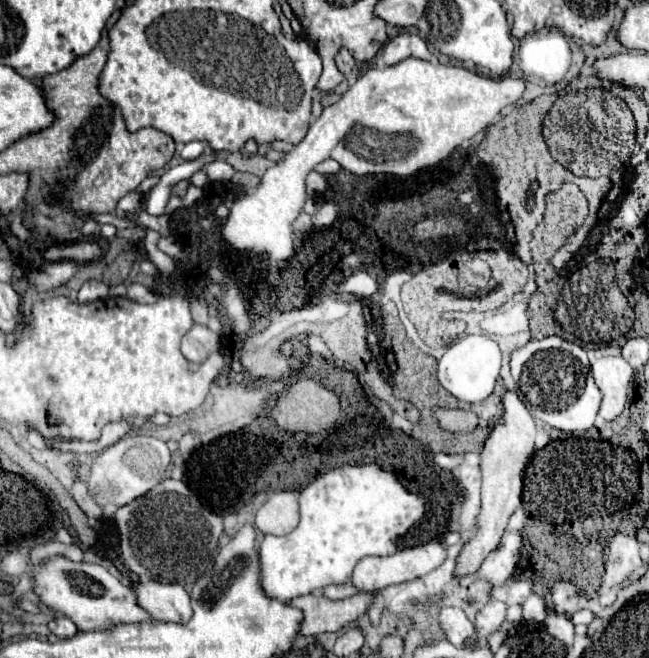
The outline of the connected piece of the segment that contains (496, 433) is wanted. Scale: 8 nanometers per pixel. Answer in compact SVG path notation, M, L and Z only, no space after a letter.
M505 393L503 407L505 407L505 421L493 429L489 439L483 447L483 487L481 487L481 513L477 517L477 531L475 535L465 543L455 575L467 575L477 571L481 561L487 557L489 551L493 551L505 531L505 525L513 511L521 505L521 487L523 487L523 469L535 451L535 425L533 417L527 415L525 409L519 409L523 405L515 393Z

